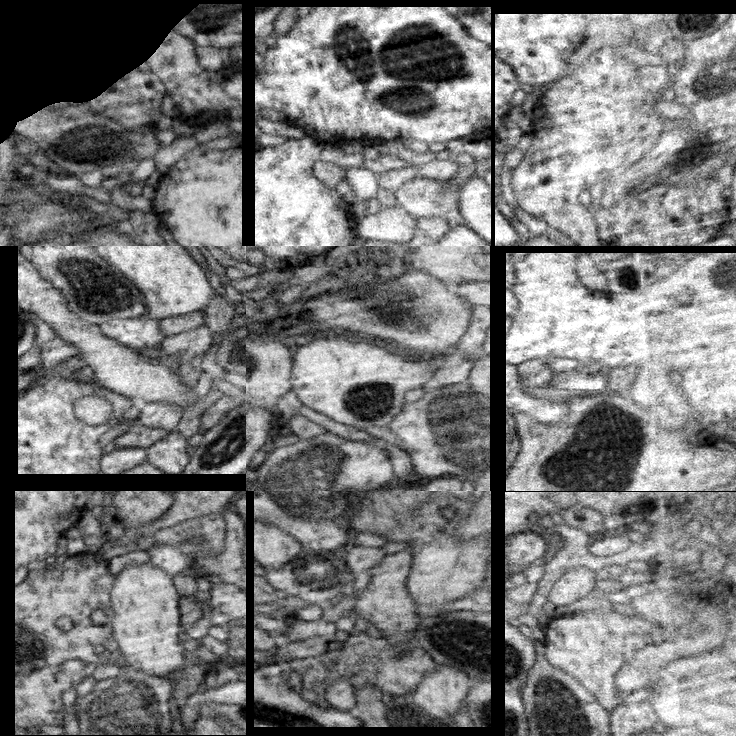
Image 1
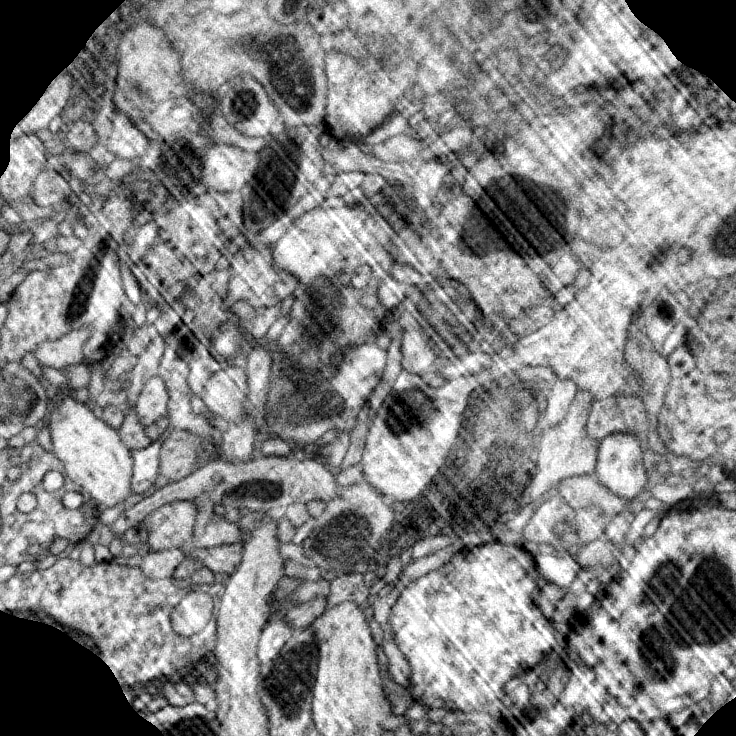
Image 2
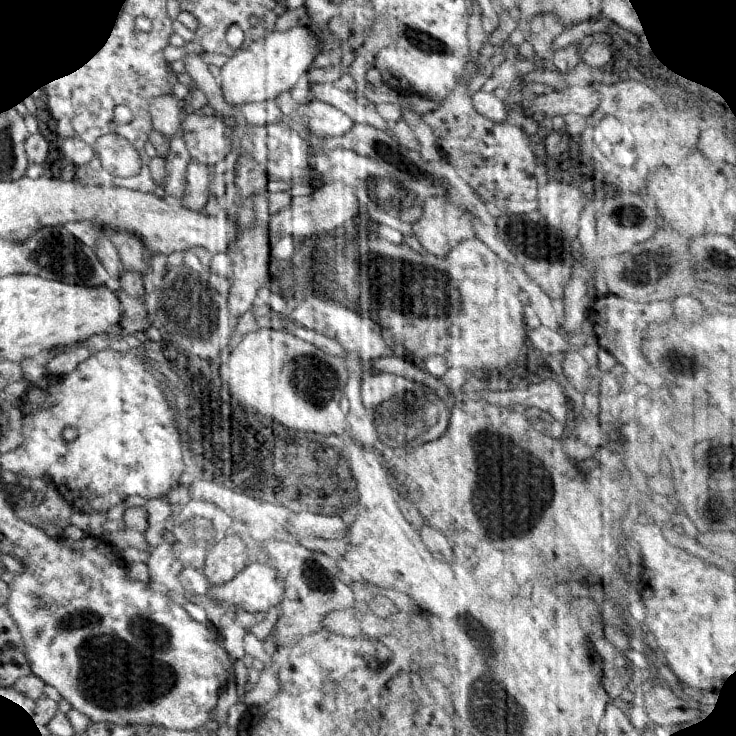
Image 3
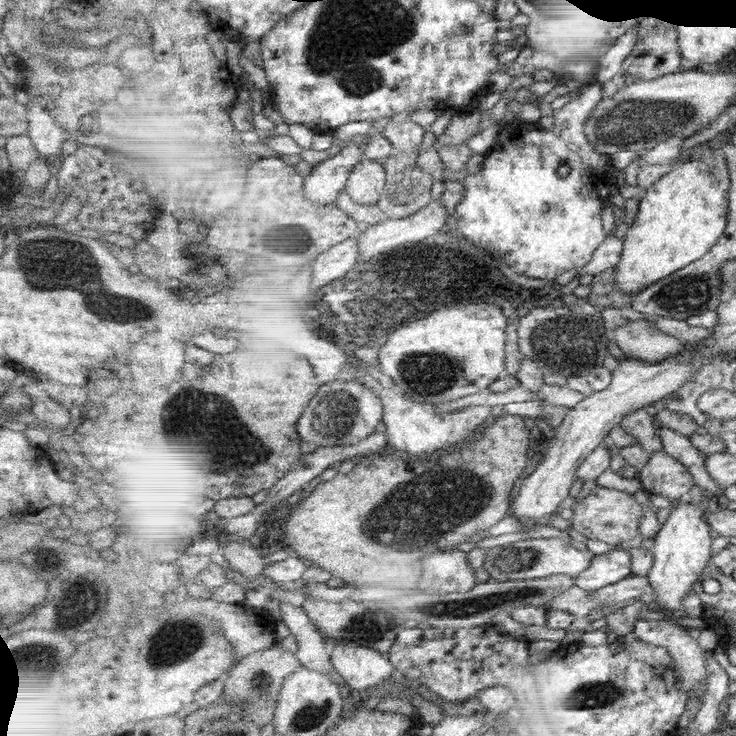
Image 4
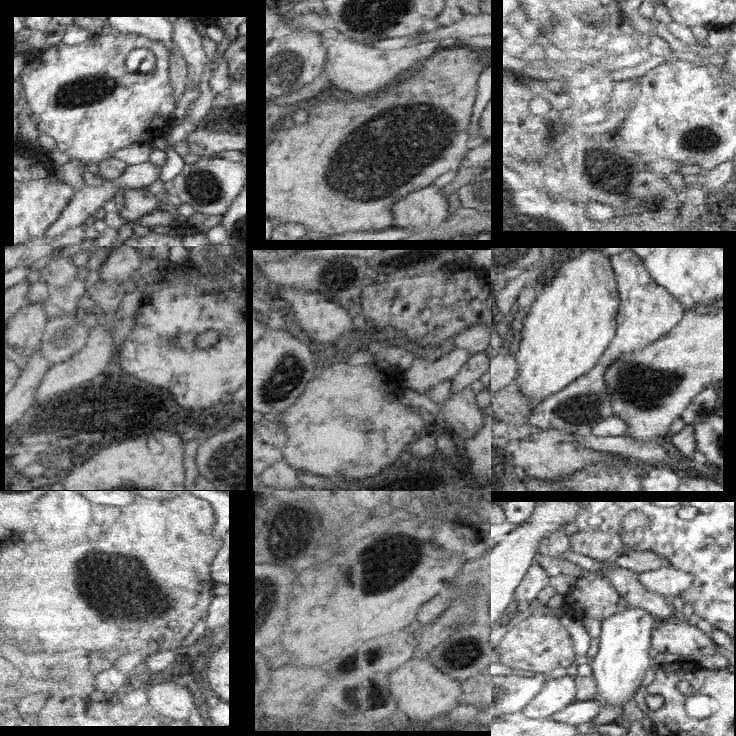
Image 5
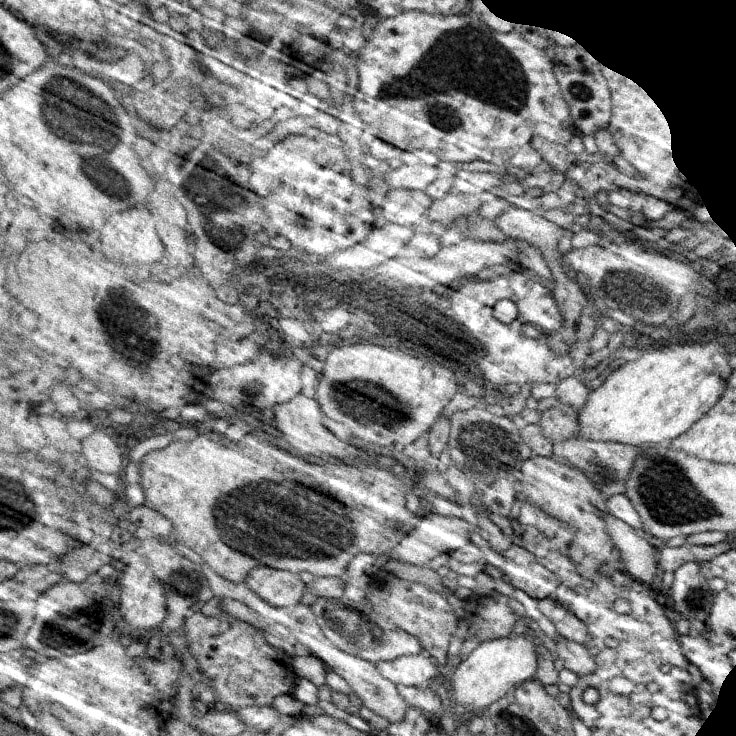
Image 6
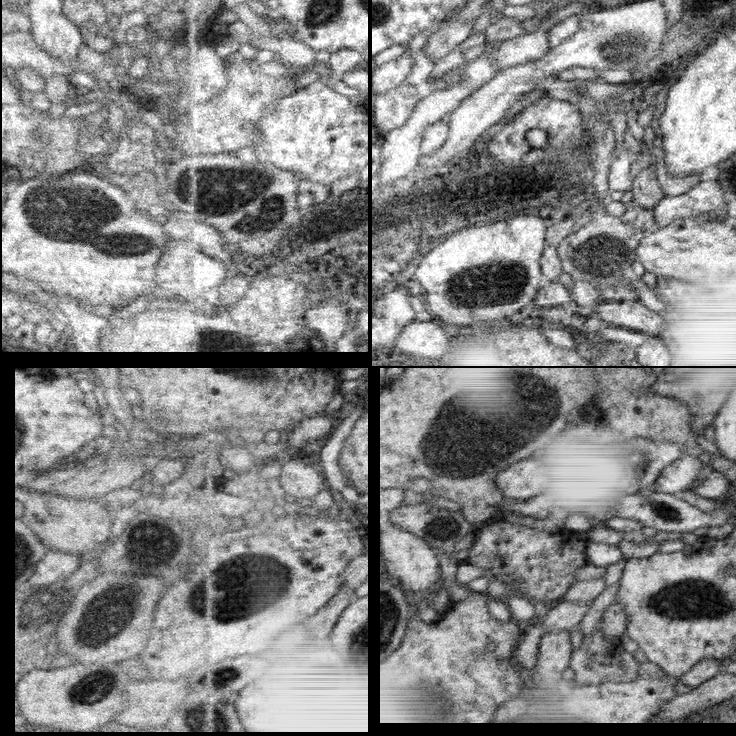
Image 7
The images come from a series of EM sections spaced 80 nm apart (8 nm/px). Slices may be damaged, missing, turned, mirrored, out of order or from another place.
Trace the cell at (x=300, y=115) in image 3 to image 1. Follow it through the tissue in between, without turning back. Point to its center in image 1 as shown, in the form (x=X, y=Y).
(x=227, y=600)

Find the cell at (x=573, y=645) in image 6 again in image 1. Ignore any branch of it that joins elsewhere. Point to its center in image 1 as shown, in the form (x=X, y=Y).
(x=112, y=464)

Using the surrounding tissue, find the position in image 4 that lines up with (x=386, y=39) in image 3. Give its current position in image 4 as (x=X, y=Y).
(x=609, y=674)

